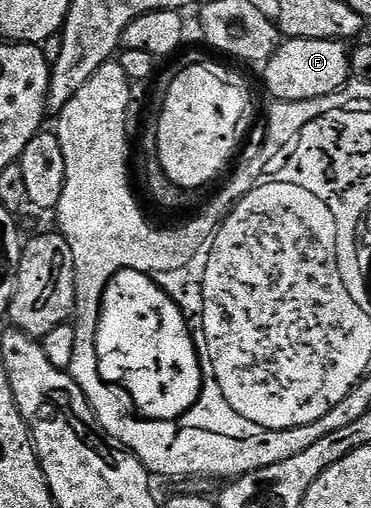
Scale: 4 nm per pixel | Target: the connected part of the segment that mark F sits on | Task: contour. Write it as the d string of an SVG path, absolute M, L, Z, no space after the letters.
M286 39L262 67L263 82L276 102L304 102L335 94L348 85L351 55L342 41Z

